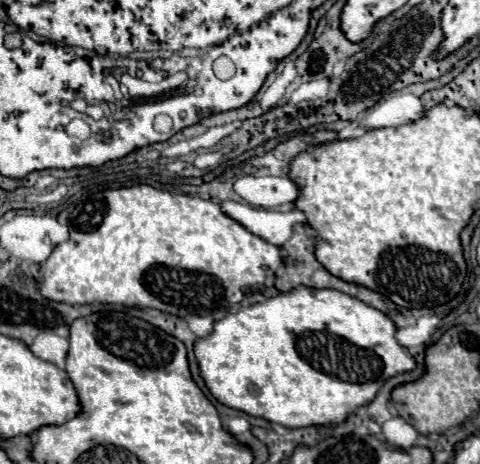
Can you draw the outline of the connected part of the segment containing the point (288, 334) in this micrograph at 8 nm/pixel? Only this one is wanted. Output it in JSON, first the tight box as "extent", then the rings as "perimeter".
{"extent":[194,287,416,429],"perimeter":[[[298,287],[294,291],[288,291],[288,293],[280,293],[278,297],[272,297],[268,299],[266,303],[256,303],[256,305],[244,305],[238,309],[238,313],[232,313],[232,315],[226,315],[224,319],[216,321],[214,325],[214,331],[204,337],[204,339],[198,339],[196,345],[194,345],[194,353],[196,353],[196,359],[198,359],[198,365],[200,365],[200,375],[204,377],[210,393],[224,405],[232,407],[232,409],[238,409],[238,411],[244,411],[248,415],[254,415],[254,417],[262,417],[266,421],[272,421],[272,423],[280,423],[280,425],[286,425],[286,427],[292,427],[292,429],[298,429],[298,427],[312,427],[312,425],[340,425],[346,421],[346,417],[350,417],[352,413],[356,413],[360,407],[368,405],[374,401],[374,397],[378,395],[380,387],[384,381],[388,381],[390,377],[396,377],[400,373],[406,373],[406,371],[414,371],[416,369],[416,361],[414,357],[396,341],[396,331],[398,327],[394,325],[394,321],[382,313],[380,309],[376,307],[370,307],[366,305],[364,301],[352,297],[352,295],[346,295],[342,291],[336,291],[336,289],[310,289],[310,287]]]}

